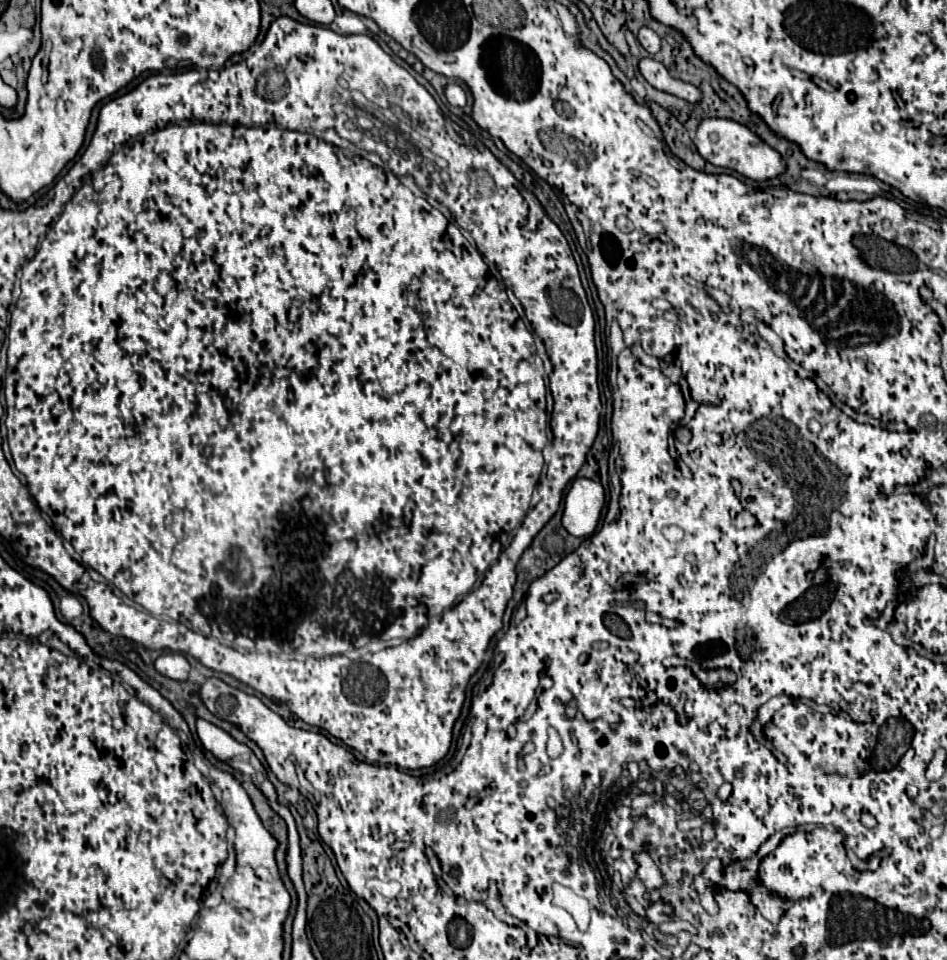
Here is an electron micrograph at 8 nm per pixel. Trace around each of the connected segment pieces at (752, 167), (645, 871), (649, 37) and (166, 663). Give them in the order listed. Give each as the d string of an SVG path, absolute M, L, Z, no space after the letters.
M703 119L697 127L695 139L693 139L699 155L709 161L711 165L733 169L743 177L755 179L755 181L765 181L773 179L779 173L785 171L783 159L777 151L773 151L769 145L765 145L755 133L751 133L745 125L735 123L731 119Z
M637 855L637 863L639 863L639 879L649 887L661 887L663 879L661 879L661 871L659 867L649 859L649 855Z
M641 27L639 33L637 33L637 39L639 39L639 43L643 45L643 49L649 51L651 55L655 55L655 53L661 49L661 39L659 39L659 35L657 35L655 31L651 31L649 27Z
M165 653L165 655L157 657L155 669L161 675L165 675L169 679L175 679L175 681L187 681L189 671L191 671L187 659L181 653Z

